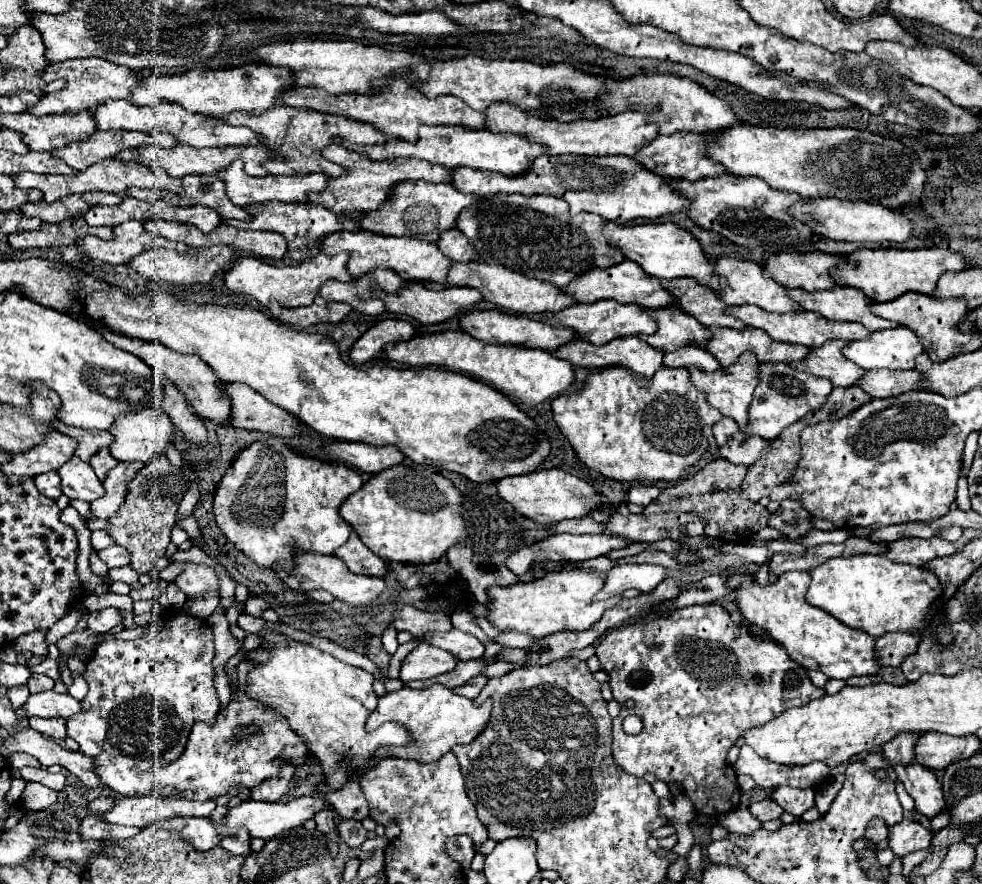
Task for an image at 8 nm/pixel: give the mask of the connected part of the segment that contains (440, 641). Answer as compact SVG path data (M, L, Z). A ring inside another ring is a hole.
M457 628L449 630L449 632L437 632L433 636L427 638L427 642L445 648L449 652L453 652L459 660L471 660L471 658L481 658L481 654L485 652L485 646L467 632L461 632Z

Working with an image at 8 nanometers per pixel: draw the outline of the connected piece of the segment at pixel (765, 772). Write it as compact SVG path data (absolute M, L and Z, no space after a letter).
M741 746L741 754L733 764L735 770L749 774L759 788L775 790L779 786L791 788L819 788L819 782L829 776L830 768L821 761L815 761L809 766L781 766L769 760L761 760L749 746Z

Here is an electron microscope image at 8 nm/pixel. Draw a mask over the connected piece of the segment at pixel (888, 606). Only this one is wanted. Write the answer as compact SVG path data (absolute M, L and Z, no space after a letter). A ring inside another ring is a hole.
M857 554L847 558L833 558L825 560L811 572L811 586L807 588L805 600L843 624L851 628L865 630L873 638L879 638L887 632L921 632L925 628L925 614L931 610L931 606L941 596L941 584L935 574L931 574L925 568L913 568L913 564L893 564L893 560L885 560L885 556L879 554Z

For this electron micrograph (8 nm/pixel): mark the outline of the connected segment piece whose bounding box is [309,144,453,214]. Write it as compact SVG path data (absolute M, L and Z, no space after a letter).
M331 144L331 148L325 148L323 156L329 158L331 162L335 162L335 164L341 164L341 166L349 168L349 172L345 176L329 178L327 188L323 192L309 194L311 202L317 202L317 204L329 208L331 212L347 212L347 214L351 214L355 210L361 210L361 212L377 210L389 200L389 194L393 192L393 188L399 182L415 182L415 180L451 182L453 180L453 170L429 164L425 160L409 158L409 160L397 160L397 162L389 162L387 164L387 162L381 162L381 160L369 160L365 154L349 150L349 148L341 146L341 144Z

